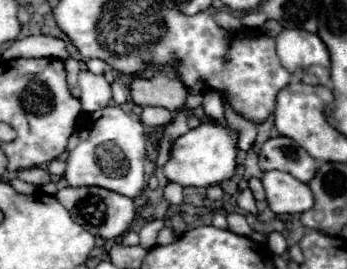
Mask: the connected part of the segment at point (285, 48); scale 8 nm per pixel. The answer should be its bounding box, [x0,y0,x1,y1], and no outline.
[276,28,330,86]

